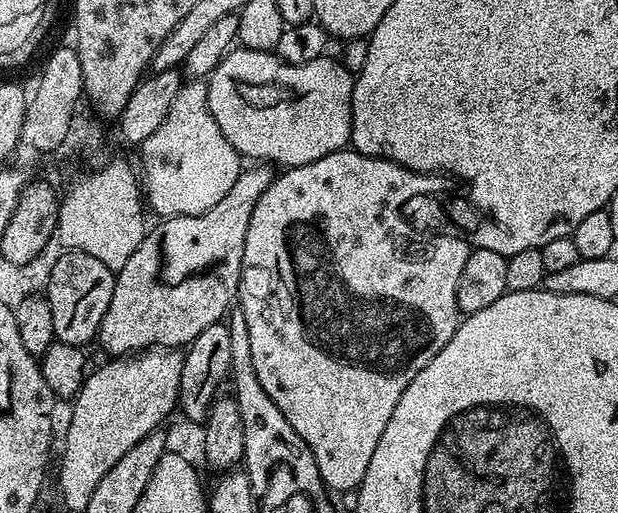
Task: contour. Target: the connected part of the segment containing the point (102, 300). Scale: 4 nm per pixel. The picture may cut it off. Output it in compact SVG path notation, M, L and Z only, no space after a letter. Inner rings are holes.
M65 250L51 269L47 297L51 308L51 320L53 321L53 337L56 341L72 346L84 347L85 342L93 342L97 337L97 329L103 324L103 316L107 316L107 304L111 304L111 292L113 291L114 271L107 268L107 264L99 264L95 256L87 256L87 252L78 250Z

